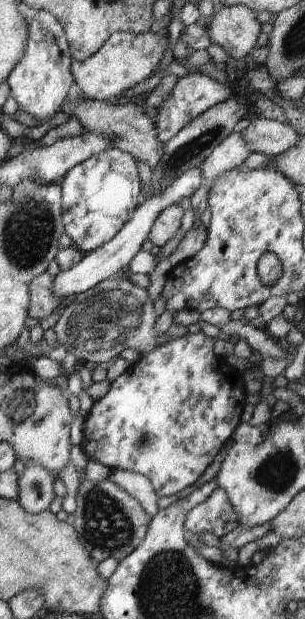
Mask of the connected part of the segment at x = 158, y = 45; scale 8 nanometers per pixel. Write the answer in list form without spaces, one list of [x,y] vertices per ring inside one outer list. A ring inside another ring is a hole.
[[[151,31],[135,35],[131,32],[115,32],[95,55],[83,61],[72,60],[71,75],[75,79],[76,91],[91,100],[109,101],[117,99],[123,91],[145,81],[159,69],[159,63],[169,49],[169,38]]]

